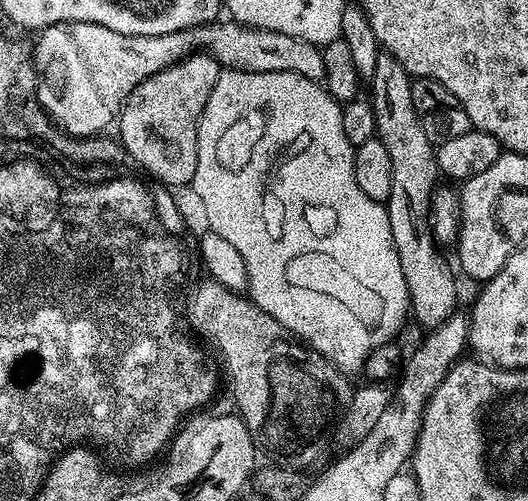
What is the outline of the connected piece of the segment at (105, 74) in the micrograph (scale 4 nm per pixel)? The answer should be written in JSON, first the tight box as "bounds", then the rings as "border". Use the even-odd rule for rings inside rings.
{"bounds":[34,21,324,137],"border":[[[213,21],[201,27],[182,29],[178,33],[162,33],[158,37],[142,37],[141,35],[123,35],[114,33],[114,29],[106,29],[93,23],[55,23],[43,28],[34,39],[36,72],[39,75],[37,91],[39,106],[53,115],[55,126],[63,129],[73,137],[96,137],[103,127],[113,126],[119,116],[124,102],[139,83],[154,77],[154,73],[166,70],[176,63],[181,63],[189,56],[203,53],[216,59],[221,68],[231,69],[236,73],[298,73],[301,80],[320,81],[324,78],[322,65],[323,50],[317,44],[306,41],[302,37],[290,37],[288,31],[267,31],[261,27],[249,27],[235,21],[220,23]]]}

